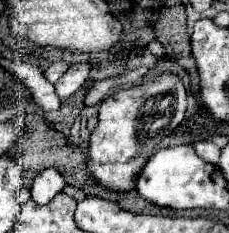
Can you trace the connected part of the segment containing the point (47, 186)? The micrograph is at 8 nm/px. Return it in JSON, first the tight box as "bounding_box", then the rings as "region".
{"bounding_box":[32,169,66,205],"region":[[[44,169],[36,179],[34,179],[34,185],[32,185],[32,201],[36,201],[38,205],[46,205],[50,203],[56,193],[60,193],[64,189],[66,181],[62,177],[60,171],[56,169]]]}

